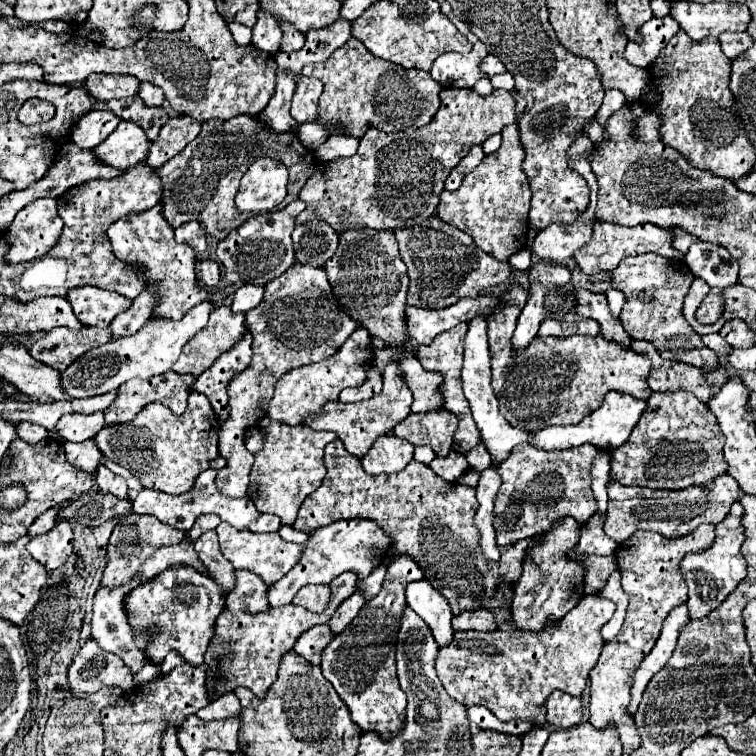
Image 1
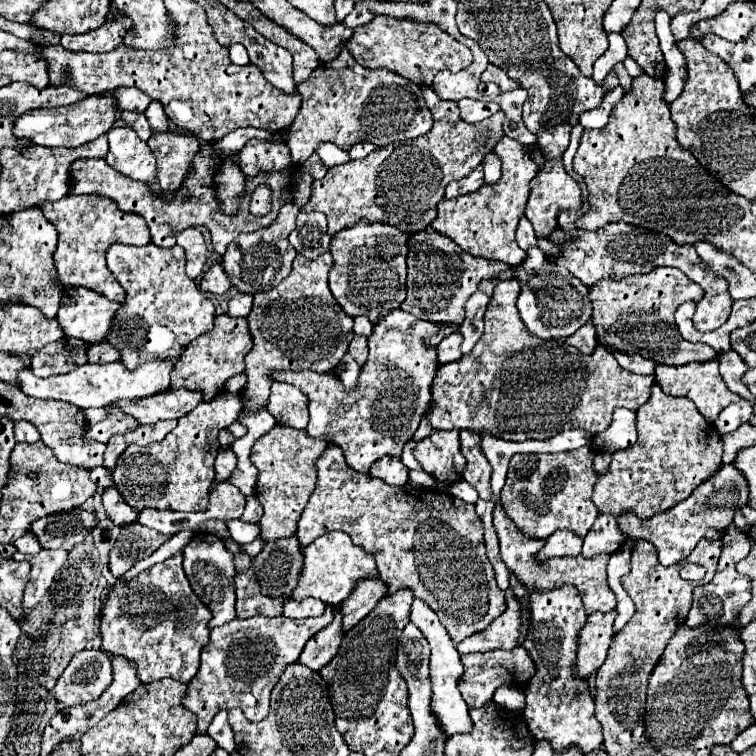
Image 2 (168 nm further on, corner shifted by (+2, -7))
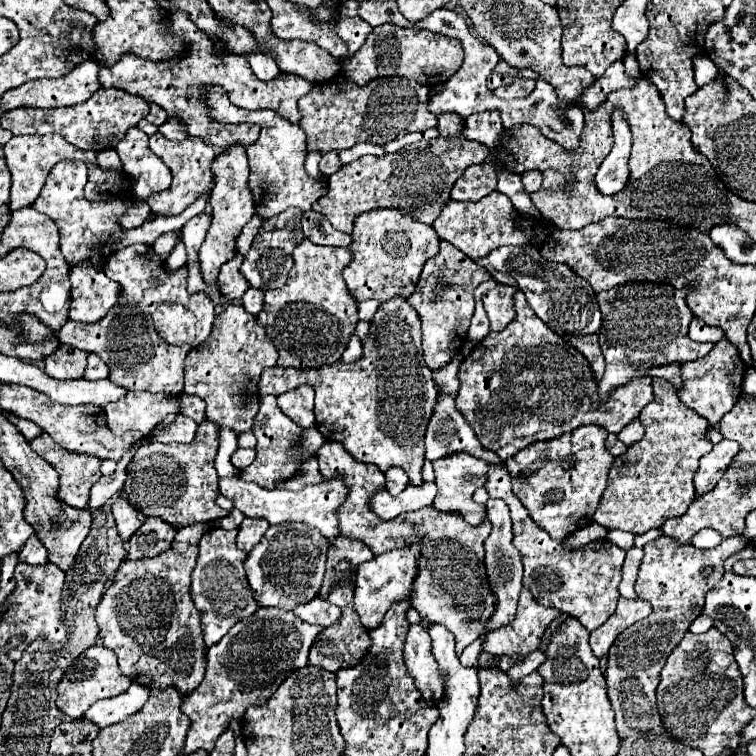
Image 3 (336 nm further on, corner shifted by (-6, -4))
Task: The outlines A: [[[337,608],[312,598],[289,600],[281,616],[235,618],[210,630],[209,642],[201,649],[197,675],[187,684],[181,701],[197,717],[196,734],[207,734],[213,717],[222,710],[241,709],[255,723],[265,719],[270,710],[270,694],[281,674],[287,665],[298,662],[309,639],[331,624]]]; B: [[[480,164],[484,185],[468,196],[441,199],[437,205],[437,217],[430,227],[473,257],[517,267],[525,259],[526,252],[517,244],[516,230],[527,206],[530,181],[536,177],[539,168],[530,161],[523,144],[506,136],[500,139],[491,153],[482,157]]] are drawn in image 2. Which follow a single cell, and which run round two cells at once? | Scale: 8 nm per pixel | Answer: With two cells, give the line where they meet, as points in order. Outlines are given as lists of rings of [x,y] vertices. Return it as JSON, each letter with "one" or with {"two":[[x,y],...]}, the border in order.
{"A":{"two":[[326,606],[318,616],[288,618],[282,615]]},"B":{"two":[[491,152],[501,163],[501,174],[495,183],[484,184]]}}

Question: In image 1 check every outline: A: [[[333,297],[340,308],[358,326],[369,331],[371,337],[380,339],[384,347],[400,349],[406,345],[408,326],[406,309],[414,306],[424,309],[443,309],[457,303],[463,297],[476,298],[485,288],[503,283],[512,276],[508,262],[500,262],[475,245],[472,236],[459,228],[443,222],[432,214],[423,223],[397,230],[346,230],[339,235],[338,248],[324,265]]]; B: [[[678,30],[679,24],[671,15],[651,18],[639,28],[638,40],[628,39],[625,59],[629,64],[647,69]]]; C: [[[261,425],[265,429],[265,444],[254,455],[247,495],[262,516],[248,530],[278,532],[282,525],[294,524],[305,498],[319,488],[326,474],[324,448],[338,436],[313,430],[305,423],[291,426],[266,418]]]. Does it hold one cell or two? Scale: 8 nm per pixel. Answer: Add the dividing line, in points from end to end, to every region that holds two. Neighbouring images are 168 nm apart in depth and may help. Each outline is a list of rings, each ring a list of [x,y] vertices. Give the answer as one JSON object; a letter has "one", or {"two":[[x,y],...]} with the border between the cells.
{"A":{"two":[[392,230],[399,256],[406,267],[406,276],[409,282],[406,294],[408,305]]},"B":"one","C":{"two":[[262,513],[274,514],[280,520],[281,525]]}}

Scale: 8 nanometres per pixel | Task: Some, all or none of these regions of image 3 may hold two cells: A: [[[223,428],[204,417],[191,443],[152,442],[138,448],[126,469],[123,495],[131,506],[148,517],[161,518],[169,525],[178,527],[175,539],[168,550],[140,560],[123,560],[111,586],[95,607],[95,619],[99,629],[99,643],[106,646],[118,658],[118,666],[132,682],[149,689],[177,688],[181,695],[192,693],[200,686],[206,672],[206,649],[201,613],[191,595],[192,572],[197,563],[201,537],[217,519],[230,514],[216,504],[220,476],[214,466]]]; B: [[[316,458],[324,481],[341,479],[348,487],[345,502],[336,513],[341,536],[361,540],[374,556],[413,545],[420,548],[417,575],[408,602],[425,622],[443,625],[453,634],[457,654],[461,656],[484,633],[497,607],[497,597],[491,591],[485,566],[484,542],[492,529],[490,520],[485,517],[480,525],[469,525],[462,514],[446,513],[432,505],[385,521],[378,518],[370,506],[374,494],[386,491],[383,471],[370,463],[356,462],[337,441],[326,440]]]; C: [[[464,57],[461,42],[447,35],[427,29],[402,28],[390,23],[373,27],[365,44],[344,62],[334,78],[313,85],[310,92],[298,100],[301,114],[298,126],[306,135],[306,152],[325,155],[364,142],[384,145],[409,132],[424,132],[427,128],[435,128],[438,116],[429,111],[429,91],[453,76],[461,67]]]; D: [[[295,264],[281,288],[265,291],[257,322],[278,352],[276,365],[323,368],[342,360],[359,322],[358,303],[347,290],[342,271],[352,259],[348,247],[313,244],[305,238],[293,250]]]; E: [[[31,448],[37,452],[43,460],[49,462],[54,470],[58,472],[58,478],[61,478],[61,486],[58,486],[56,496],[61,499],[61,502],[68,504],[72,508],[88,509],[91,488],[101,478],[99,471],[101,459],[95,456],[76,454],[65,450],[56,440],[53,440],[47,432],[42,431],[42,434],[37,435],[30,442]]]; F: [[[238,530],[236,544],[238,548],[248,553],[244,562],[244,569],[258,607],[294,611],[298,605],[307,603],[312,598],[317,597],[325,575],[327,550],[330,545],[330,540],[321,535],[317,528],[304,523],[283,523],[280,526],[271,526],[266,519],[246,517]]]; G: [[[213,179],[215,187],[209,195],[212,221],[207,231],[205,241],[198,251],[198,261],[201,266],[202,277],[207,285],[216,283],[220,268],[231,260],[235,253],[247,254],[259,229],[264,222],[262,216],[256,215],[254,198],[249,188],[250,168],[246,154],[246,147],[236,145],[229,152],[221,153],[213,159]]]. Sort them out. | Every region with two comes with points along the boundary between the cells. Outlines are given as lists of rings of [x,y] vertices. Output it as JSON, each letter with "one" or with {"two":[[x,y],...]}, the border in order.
{"A":{"two":[[209,525],[206,522],[197,522],[178,527]]},"B":"one","C":{"two":[[341,69],[345,76],[359,85],[378,76],[397,75],[423,83],[429,89]]},"D":"one","E":"one","F":{"two":[[270,525],[260,540],[247,552]]},"G":{"two":[[255,215],[237,234],[235,238],[236,252]]}}

